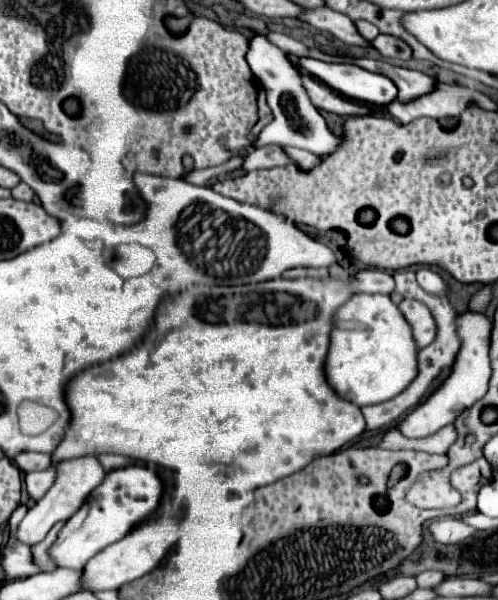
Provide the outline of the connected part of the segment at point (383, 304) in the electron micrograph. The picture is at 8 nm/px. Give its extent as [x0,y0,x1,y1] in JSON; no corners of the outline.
[325,294,417,408]

